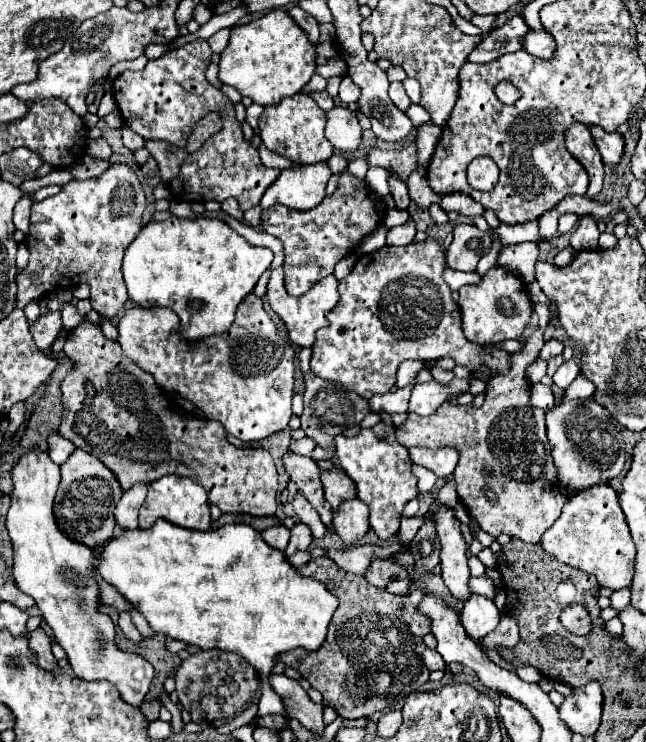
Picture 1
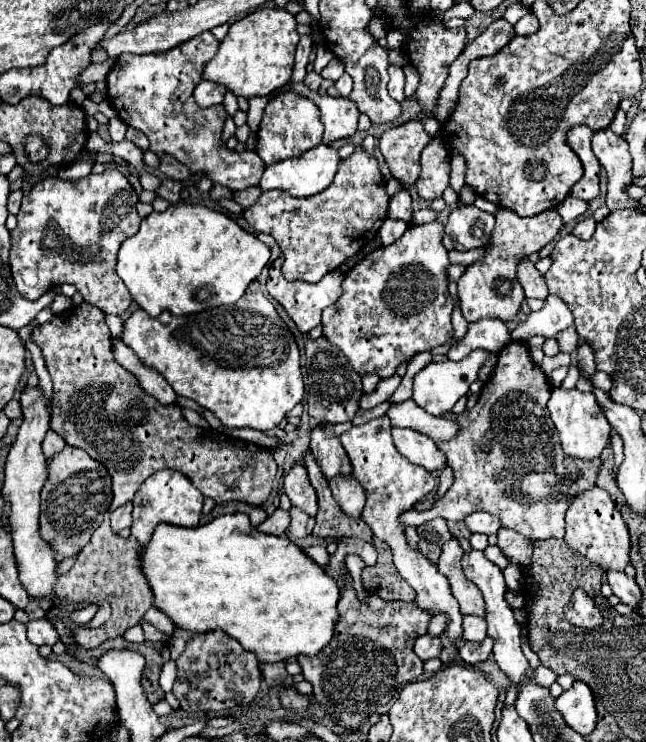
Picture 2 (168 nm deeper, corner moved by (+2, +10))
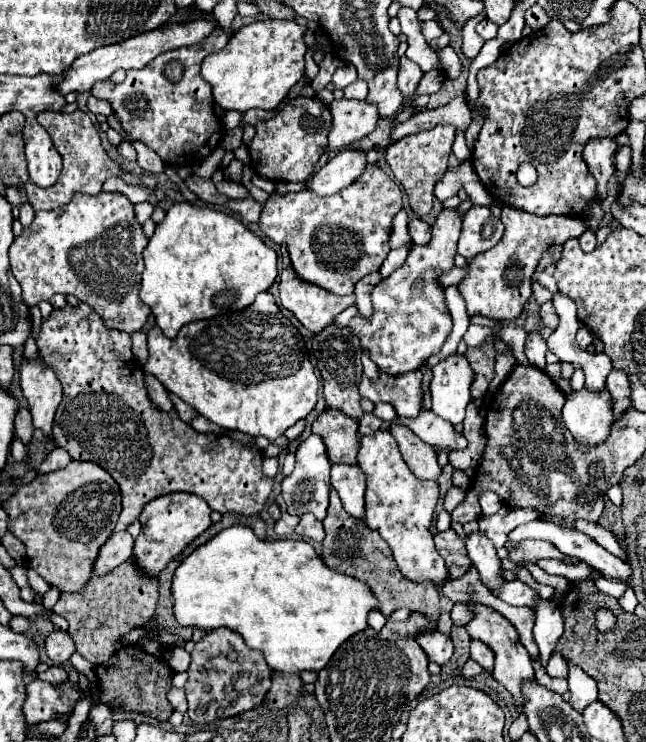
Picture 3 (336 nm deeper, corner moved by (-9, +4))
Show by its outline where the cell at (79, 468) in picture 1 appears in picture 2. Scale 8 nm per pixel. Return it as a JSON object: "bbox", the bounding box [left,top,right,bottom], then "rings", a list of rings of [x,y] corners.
{"bbox":[41,447,111,561],"rings":[[[65,447],[61,453],[57,453],[57,457],[49,459],[49,479],[41,491],[41,535],[55,545],[57,551],[57,561],[63,561],[69,555],[75,555],[83,549],[85,543],[89,543],[89,537],[93,535],[93,531],[97,529],[97,525],[101,525],[103,515],[109,511],[111,507],[111,477],[107,473],[107,469],[95,461],[89,453],[85,453],[79,447]]]}

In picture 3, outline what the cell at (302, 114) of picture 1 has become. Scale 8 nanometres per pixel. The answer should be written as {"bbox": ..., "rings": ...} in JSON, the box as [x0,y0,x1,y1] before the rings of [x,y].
{"bbox":[248,97,330,181],"rings":[[[318,97],[292,99],[272,119],[256,123],[256,135],[248,147],[254,173],[270,181],[304,181],[328,147],[330,127],[330,109]]]}

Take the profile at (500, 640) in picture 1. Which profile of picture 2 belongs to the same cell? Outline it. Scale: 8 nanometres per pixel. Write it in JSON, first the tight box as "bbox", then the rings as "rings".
{"bbox":[459,637,495,663],"rings":[[[485,637],[481,643],[473,643],[473,641],[467,641],[461,649],[459,649],[459,657],[465,661],[465,663],[479,663],[479,661],[485,661],[489,655],[491,655],[491,649],[493,649],[495,641],[493,637]]]}

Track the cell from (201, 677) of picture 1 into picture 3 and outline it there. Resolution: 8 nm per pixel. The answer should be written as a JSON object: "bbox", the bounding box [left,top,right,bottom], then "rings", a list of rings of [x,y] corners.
{"bbox":[186,629,270,725],"rings":[[[228,629],[208,631],[192,651],[192,663],[188,669],[186,697],[188,717],[196,725],[206,725],[216,719],[234,717],[258,707],[270,689],[270,669],[262,651],[246,647],[244,639]]]}

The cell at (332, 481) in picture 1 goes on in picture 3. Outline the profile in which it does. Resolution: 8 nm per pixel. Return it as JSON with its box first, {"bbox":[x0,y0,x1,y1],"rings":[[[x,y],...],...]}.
{"bbox":[312,409,360,463],"rings":[[[326,409],[312,423],[312,433],[320,435],[326,443],[328,457],[332,463],[356,463],[356,453],[360,447],[358,421],[336,409]]]}

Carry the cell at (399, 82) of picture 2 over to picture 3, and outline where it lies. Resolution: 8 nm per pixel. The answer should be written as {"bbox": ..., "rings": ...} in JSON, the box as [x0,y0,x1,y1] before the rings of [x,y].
{"bbox":[398,57,422,99],"rings":[[[400,57],[400,71],[398,71],[398,89],[406,99],[410,99],[422,79],[422,69],[410,61],[408,57]]]}

